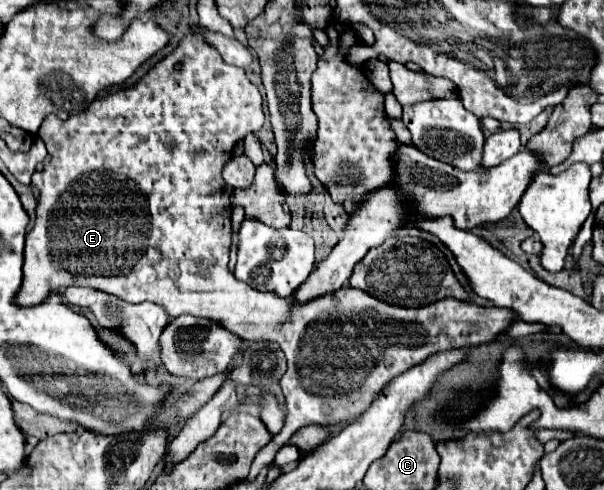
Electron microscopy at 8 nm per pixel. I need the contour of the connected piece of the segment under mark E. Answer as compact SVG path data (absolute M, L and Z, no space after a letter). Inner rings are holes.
M192 32L190 36L186 36L180 46L168 54L162 62L158 62L136 86L120 90L116 94L98 98L90 104L90 108L78 116L70 116L68 120L60 120L56 116L48 116L44 120L44 124L40 126L38 136L44 140L48 154L50 154L50 162L44 166L44 170L34 172L32 176L32 186L38 188L40 198L38 198L38 206L36 206L36 224L34 228L26 234L26 258L24 258L24 276L22 276L22 286L16 294L16 304L18 306L34 306L44 302L44 298L48 298L48 294L54 292L64 292L64 288L68 286L86 286L86 288L94 288L106 294L114 294L126 302L132 304L140 304L140 302L154 302L166 308L166 312L172 318L178 318L182 314L192 314L198 318L208 318L220 326L224 326L226 330L230 330L232 334L236 334L242 340L274 340L278 342L278 346L282 348L282 352L286 354L288 360L288 370L280 380L284 398L286 398L286 406L288 406L288 418L284 424L282 434L284 436L292 436L298 428L308 426L308 424L322 424L322 426L332 426L332 424L350 424L354 422L368 406L370 402L380 394L380 390L386 386L388 378L394 378L402 372L406 372L408 368L416 366L418 362L424 362L430 354L442 352L442 350L454 350L454 348L464 348L468 350L470 346L480 346L484 342L492 342L496 340L496 336L500 336L512 322L514 322L514 314L508 312L506 308L482 308L476 306L472 302L460 302L454 298L444 298L438 300L434 304L422 306L422 308L400 308L400 306L390 306L386 302L380 302L376 298L372 298L370 294L362 292L362 290L354 290L354 288L340 288L338 292L320 296L316 300L310 300L308 304L294 304L294 298L278 298L276 294L270 292L258 292L254 288L250 288L248 284L236 280L236 276L228 270L228 252L230 252L230 192L232 188L226 186L224 178L220 176L224 162L228 162L232 158L234 146L250 132L258 132L264 124L264 112L262 112L262 96L258 92L258 88L246 78L246 72L242 68L230 66L222 60L222 56L204 42L204 38L200 38L202 34ZM86 186L94 186L94 194L88 194L94 198L92 206L86 206Z

